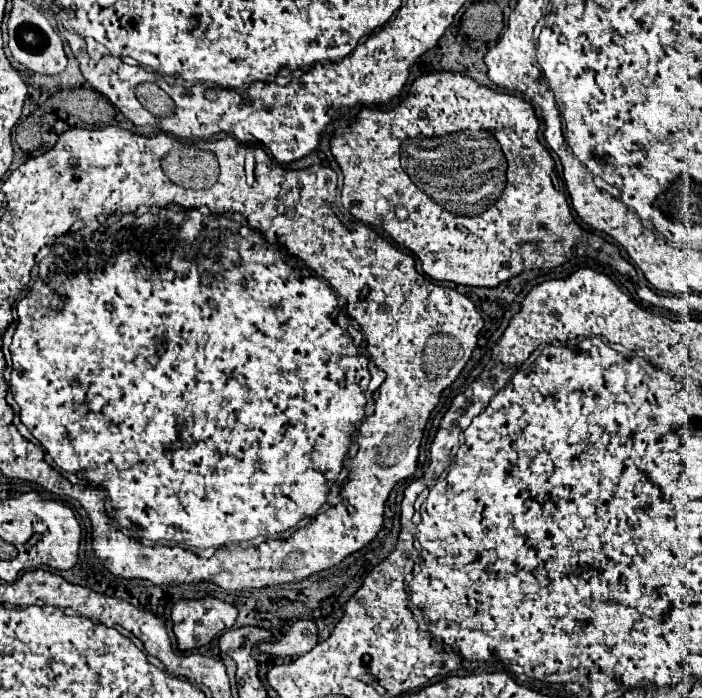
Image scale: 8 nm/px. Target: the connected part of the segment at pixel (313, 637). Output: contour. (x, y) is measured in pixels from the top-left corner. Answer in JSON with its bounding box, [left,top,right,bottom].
[259,620,317,658]

